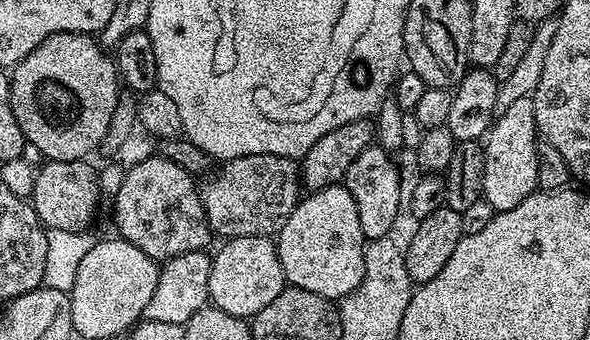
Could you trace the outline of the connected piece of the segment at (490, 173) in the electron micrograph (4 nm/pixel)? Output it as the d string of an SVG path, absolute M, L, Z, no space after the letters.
M533 96L520 98L517 102L512 102L512 106L498 112L484 140L486 157L482 187L482 195L494 207L495 213L507 212L520 206L520 202L524 202L524 198L528 198L538 188L536 158L539 143Z

